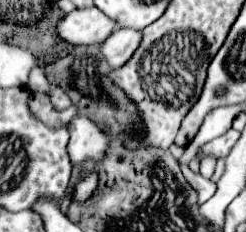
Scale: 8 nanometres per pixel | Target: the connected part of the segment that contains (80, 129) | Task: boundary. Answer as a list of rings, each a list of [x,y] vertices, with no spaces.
[[[73,117],[67,125],[69,143],[67,153],[73,165],[81,167],[87,161],[99,161],[101,155],[107,151],[105,135],[97,129],[97,125],[85,117]]]

